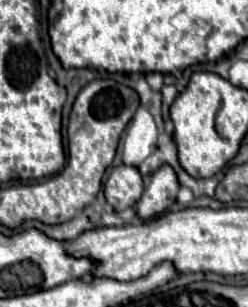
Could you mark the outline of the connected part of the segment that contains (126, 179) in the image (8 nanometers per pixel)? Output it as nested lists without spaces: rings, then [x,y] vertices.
[[[130,165],[114,167],[106,179],[106,185],[104,185],[106,201],[116,211],[124,211],[126,207],[136,205],[142,191],[144,191],[142,175],[136,167],[130,167]]]

